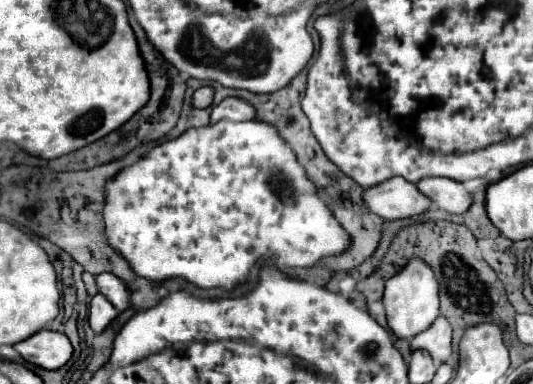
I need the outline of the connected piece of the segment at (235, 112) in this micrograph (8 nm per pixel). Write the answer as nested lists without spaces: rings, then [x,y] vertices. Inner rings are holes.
[[[225,98],[219,106],[213,108],[211,112],[211,124],[219,120],[231,120],[231,122],[243,122],[243,120],[253,120],[255,118],[255,108],[239,98]]]

